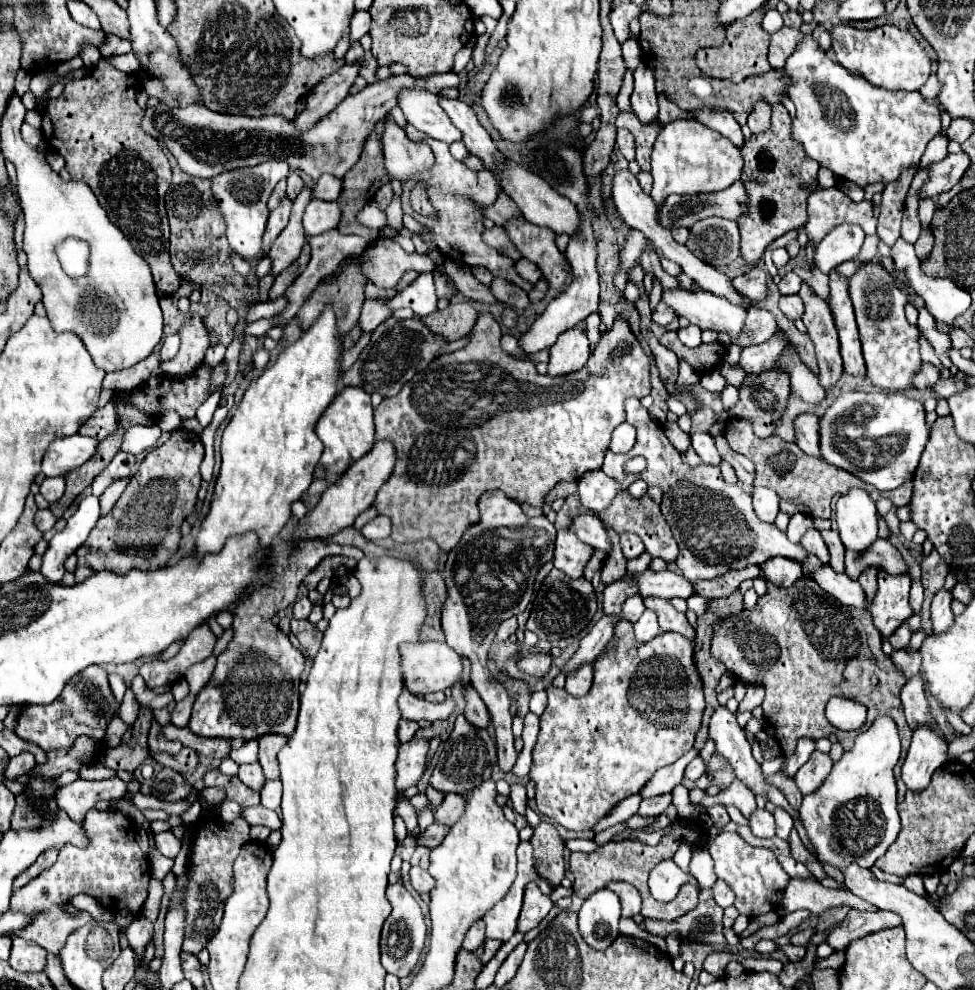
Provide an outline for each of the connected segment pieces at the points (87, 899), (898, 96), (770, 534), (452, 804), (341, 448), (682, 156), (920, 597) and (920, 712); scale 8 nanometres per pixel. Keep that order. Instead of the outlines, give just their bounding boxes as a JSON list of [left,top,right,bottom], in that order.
[[72,894,112,922],[784,34,940,186],[602,400,808,580],[434,794,464,826],[306,386,374,496],[652,120,742,204],[910,582,924,614],[902,674,944,738]]

